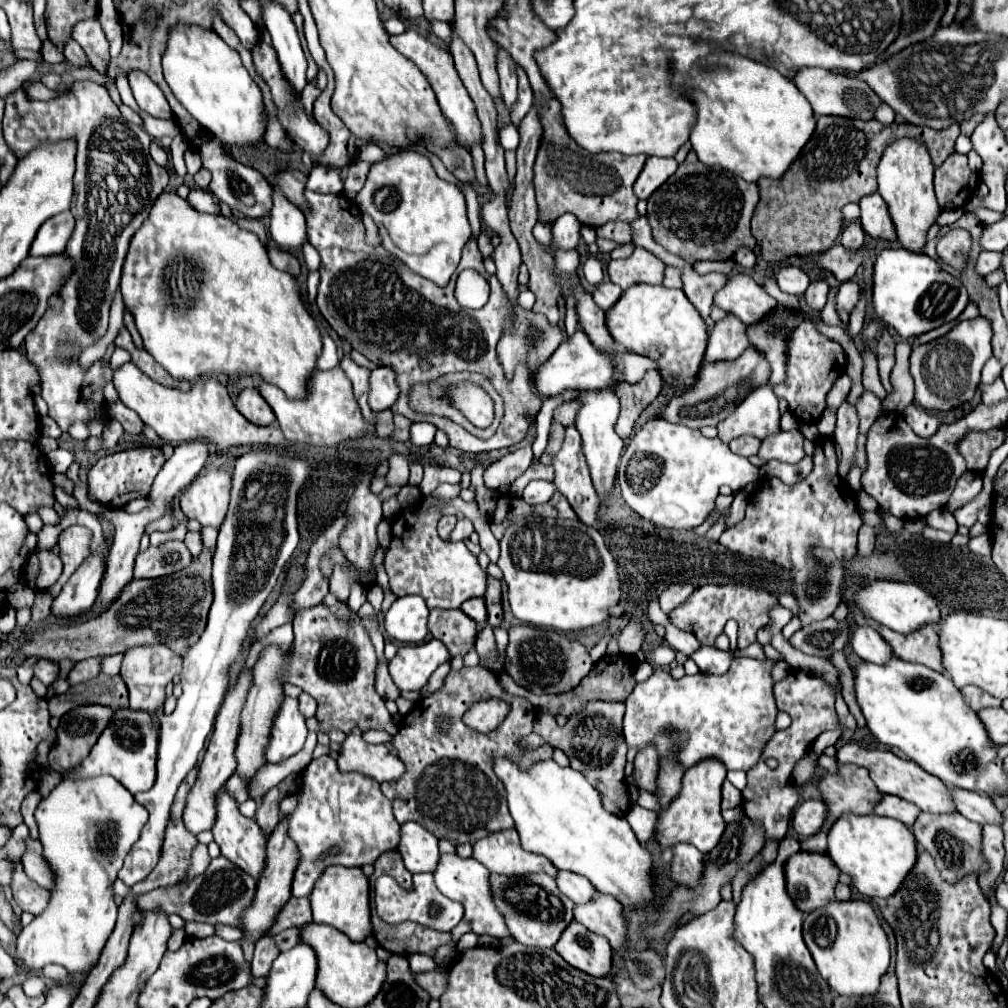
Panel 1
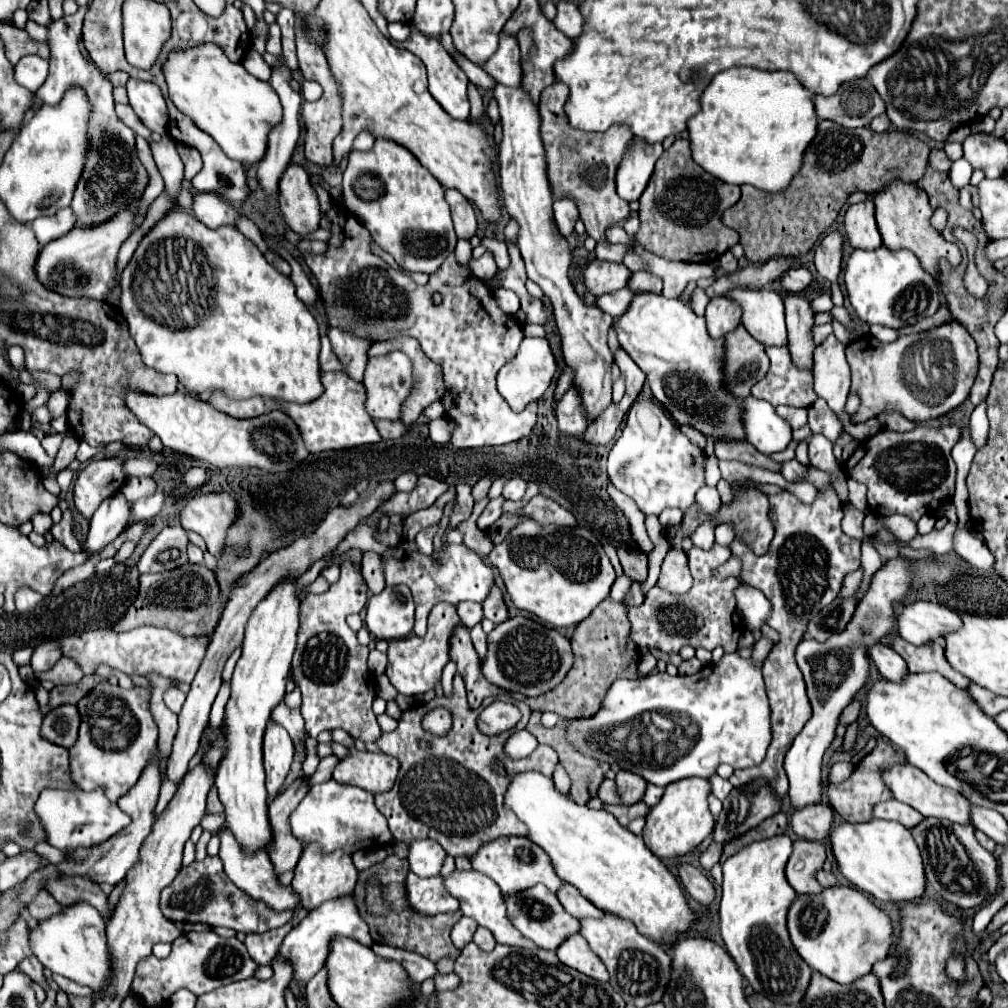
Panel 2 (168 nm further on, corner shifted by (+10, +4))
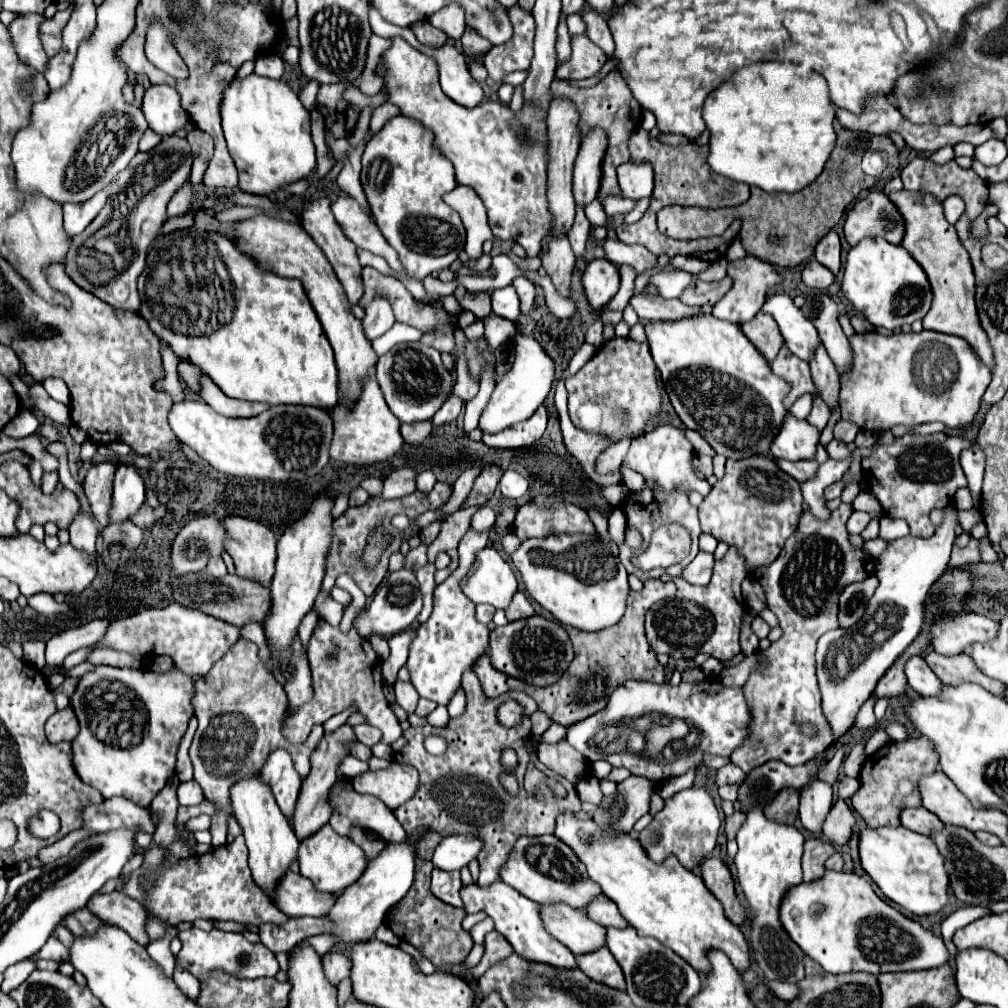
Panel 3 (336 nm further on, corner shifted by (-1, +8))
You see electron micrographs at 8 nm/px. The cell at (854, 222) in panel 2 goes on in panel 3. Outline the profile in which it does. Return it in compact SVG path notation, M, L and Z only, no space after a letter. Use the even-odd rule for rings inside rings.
M872 191L848 211L844 235L850 245L860 243L864 237L878 235L888 243L898 245L904 237L904 219L884 193Z

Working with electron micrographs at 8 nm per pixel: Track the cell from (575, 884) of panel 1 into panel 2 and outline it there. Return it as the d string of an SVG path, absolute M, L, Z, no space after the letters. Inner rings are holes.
M569 883L563 885L563 889L557 893L557 897L559 897L561 905L565 907L565 911L567 911L569 915L573 915L575 919L585 919L585 917L595 917L595 919L599 919L599 917L603 917L603 911L597 909L589 899L585 899L585 897L583 897L573 885L569 885Z

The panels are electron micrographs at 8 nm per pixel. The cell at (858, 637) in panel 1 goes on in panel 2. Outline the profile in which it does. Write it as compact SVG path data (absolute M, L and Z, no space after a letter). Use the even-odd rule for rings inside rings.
M879 643L879 645L871 647L871 659L887 681L901 683L901 679L905 679L909 675L905 659L897 651L893 651L889 645Z

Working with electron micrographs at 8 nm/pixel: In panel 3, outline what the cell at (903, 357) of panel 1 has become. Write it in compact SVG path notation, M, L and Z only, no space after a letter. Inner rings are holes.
M896 191L888 195L892 203L896 203L900 215L904 215L904 239L902 247L912 253L912 257L922 265L932 285L934 301L932 309L924 317L924 329L958 335L966 339L972 349L980 355L980 359L992 369L992 349L988 345L986 333L980 327L978 311L974 303L974 273L970 255L960 243L954 225L950 225L944 217L942 203L930 193L912 193L912 191Z

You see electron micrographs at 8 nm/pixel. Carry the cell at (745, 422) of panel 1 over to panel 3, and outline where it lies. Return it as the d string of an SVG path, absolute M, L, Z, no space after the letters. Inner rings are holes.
M788 413L772 441L770 453L788 461L814 459L818 437L820 431L814 425L810 425L806 419L796 419L792 413Z

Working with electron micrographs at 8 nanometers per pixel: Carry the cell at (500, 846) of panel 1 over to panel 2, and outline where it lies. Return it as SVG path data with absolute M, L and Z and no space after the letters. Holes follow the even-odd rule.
M529 837L495 839L493 843L487 843L485 847L481 847L481 851L473 857L471 863L473 863L475 871L491 877L499 885L499 889L505 897L525 891L537 883L543 883L551 893L557 893L563 887L563 881L557 877L549 855L539 845L535 845Z

